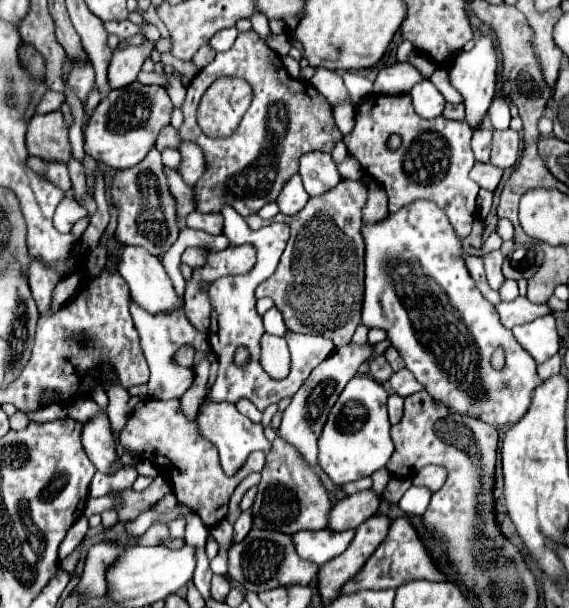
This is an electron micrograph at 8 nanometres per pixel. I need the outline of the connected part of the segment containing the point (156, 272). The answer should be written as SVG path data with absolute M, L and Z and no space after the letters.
M127 245L121 251L121 263L119 263L119 273L123 275L123 279L127 281L129 289L131 289L131 299L141 305L145 311L153 313L161 313L161 311L177 311L183 307L183 297L177 295L177 291L171 285L169 275L165 273L161 259L147 253L143 247L133 247Z

